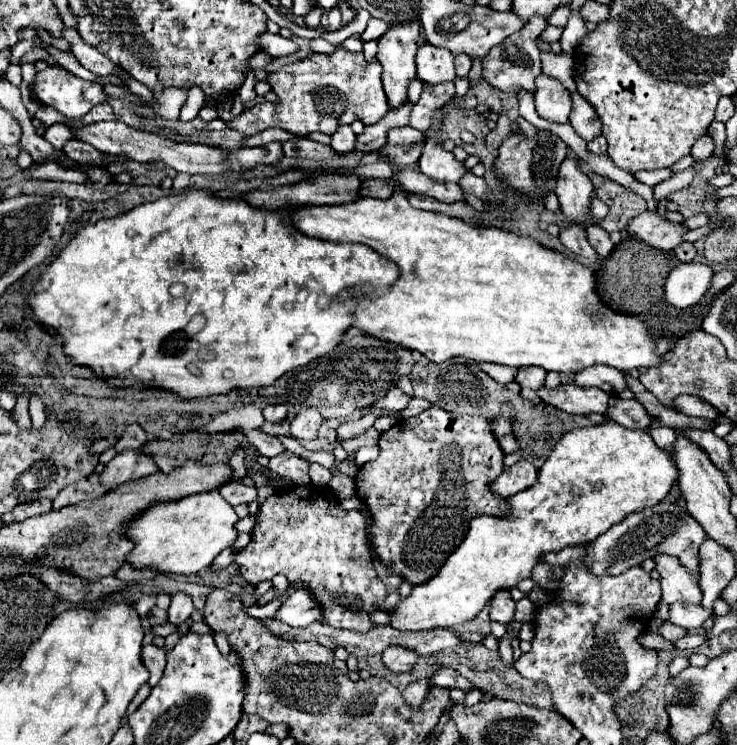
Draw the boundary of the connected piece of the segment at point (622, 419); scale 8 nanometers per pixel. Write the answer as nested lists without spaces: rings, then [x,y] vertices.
[[[611,397],[607,417],[617,421],[627,429],[649,429],[651,417],[637,399],[619,399]]]

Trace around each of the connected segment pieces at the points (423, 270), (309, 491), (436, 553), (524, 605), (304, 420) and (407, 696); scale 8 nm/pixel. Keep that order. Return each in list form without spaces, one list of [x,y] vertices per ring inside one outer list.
[[[402,188],[391,199],[359,199],[343,205],[303,207],[295,213],[293,225],[299,225],[309,237],[335,243],[363,243],[379,255],[397,263],[401,277],[389,293],[377,293],[357,309],[355,327],[407,349],[423,353],[435,363],[451,357],[467,357],[477,363],[499,363],[509,367],[537,365],[545,371],[581,373],[593,365],[609,365],[623,373],[659,365],[661,355],[655,351],[657,339],[637,315],[611,311],[597,293],[595,271],[561,251],[545,247],[533,237],[515,235],[499,227],[473,227],[457,217],[435,211],[421,211],[409,205]]]
[[[301,485],[269,497],[257,513],[251,543],[235,555],[235,563],[239,565],[241,577],[247,579],[251,585],[257,585],[263,579],[271,579],[277,573],[287,575],[291,583],[305,581],[323,607],[321,621],[337,629],[367,633],[371,627],[375,627],[375,623],[371,621],[371,613],[387,597],[385,585],[379,581],[373,569],[373,557],[367,537],[367,519],[359,511],[341,511],[337,497],[327,485]]]
[[[431,407],[417,417],[397,421],[379,437],[379,457],[359,467],[355,475],[357,497],[365,503],[371,525],[371,545],[381,565],[411,585],[429,581],[447,557],[461,545],[469,529],[469,521],[479,515],[503,517],[509,513],[507,499],[491,493],[491,481],[503,471],[505,453],[493,433],[493,421],[483,415],[455,415],[445,409]]]
[[[523,597],[521,601],[517,601],[513,619],[519,621],[519,623],[529,623],[531,621],[531,599],[529,597]]]
[[[303,407],[297,413],[297,417],[291,421],[291,435],[301,437],[301,439],[315,439],[321,421],[323,421],[323,417],[321,417],[319,409]]]
[[[423,679],[423,681],[415,681],[415,683],[409,683],[403,691],[403,699],[407,701],[407,705],[411,707],[419,707],[423,705],[425,701],[425,693],[427,693],[427,685],[429,685],[429,679]]]

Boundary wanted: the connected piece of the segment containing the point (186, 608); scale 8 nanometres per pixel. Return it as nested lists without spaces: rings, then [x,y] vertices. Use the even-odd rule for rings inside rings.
[[[175,593],[173,595],[173,601],[171,601],[171,607],[169,607],[169,623],[173,625],[181,625],[183,621],[187,621],[191,617],[191,611],[193,611],[193,597],[189,593]]]

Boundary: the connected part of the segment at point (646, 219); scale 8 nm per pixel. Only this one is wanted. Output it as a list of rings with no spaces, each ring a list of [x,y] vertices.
[[[645,211],[629,221],[631,235],[661,251],[673,251],[677,245],[681,245],[685,241],[687,231],[689,229],[683,223],[663,219],[659,211]]]

